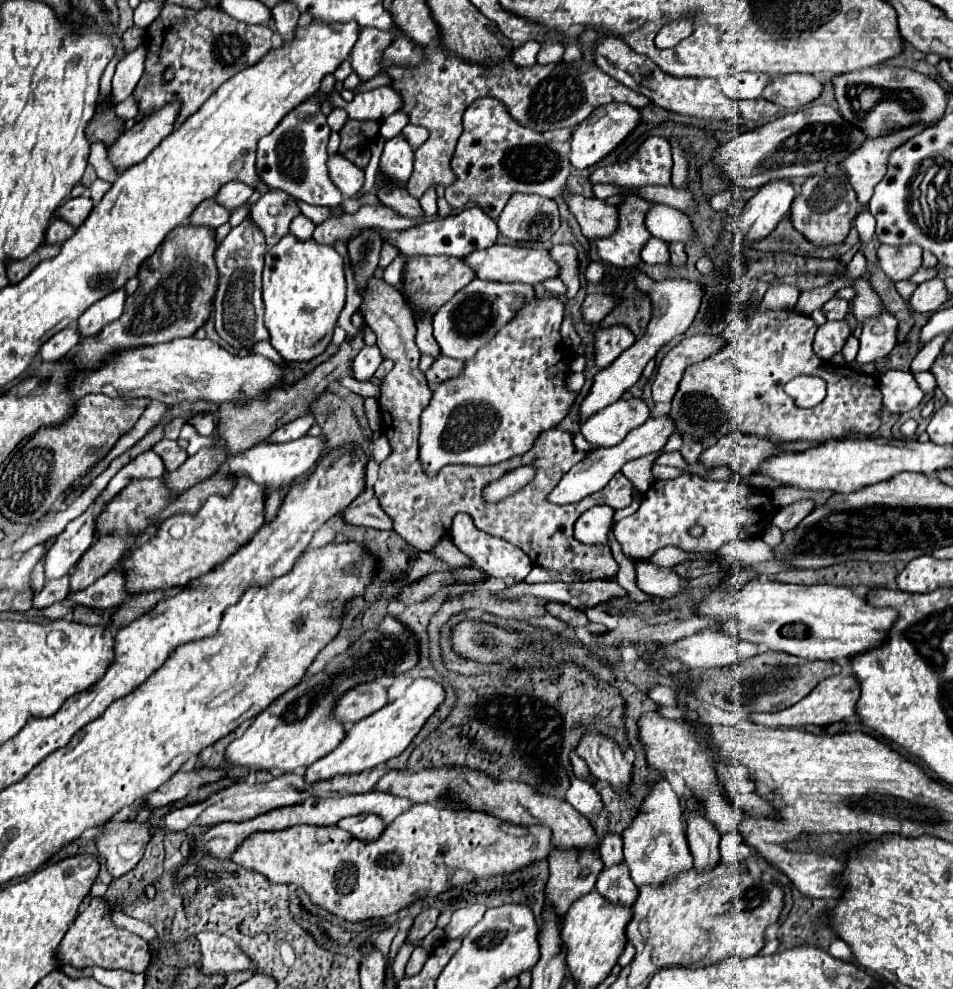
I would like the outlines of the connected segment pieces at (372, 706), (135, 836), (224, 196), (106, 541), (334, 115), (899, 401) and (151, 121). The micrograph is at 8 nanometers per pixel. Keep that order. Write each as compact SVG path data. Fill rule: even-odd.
M368 681L340 695L340 699L334 705L334 717L342 723L348 721L356 723L366 715L372 715L374 711L382 709L386 703L388 703L386 689L376 681Z
M112 819L106 825L106 833L98 839L98 853L106 855L106 867L112 877L122 877L142 859L144 847L150 839L150 829L140 821Z
M232 181L228 185L224 185L218 195L216 195L216 201L224 207L224 209L238 209L242 205L246 205L246 201L250 199L250 195L254 193L254 189L250 185L244 185L244 183L238 183L238 181Z
M100 535L94 541L94 545L82 555L82 561L78 561L78 565L70 573L70 593L86 589L100 577L104 577L110 569L114 569L114 565L118 565L122 553L126 549L132 549L132 545L134 537L120 539L114 535L106 537Z
M334 109L330 115L328 115L328 125L330 125L330 129L332 131L340 131L342 129L342 125L344 125L344 121L346 121L346 111L344 109Z
M886 371L880 377L880 391L884 395L884 409L890 413L912 411L924 399L924 393L910 371Z
M164 105L158 113L136 123L108 149L108 161L120 171L144 161L148 153L174 129L174 117L178 115L178 105Z

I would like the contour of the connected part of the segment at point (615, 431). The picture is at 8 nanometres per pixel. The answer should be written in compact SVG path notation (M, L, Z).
M618 399L604 411L592 415L580 431L592 445L614 447L628 435L628 431L640 427L648 417L650 411L642 399Z

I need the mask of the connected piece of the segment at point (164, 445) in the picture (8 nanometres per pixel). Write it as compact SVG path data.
M170 439L158 441L158 443L152 447L152 451L158 453L158 455L164 459L168 472L178 469L178 467L186 461L186 457L188 457L186 451L182 451L182 449L176 445L176 441L170 441Z

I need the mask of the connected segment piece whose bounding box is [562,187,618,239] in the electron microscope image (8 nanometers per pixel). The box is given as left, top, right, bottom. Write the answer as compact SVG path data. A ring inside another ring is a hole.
M564 187L562 197L564 197L568 209L578 219L584 237L594 239L594 237L606 237L606 235L614 233L614 229L618 225L616 207L606 205L604 201L594 199L594 197L586 199L586 197L574 195L574 193L570 193L568 187Z

